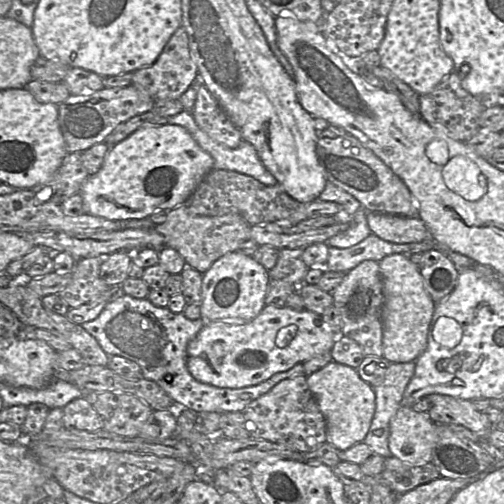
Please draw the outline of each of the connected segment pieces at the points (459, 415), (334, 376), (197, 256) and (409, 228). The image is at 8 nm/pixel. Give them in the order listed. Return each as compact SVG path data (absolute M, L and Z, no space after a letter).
M440 394L426 397L429 403L427 414L434 423L461 425L476 434L480 440L487 440L495 427L484 413L474 408L470 400Z
M331 361L322 369L306 377L326 422L326 442L339 452L364 442L375 411L373 388L363 381L356 369Z
M182 204L167 213L166 220L154 226L164 237L164 245L176 250L187 264L201 274L223 255L237 251L250 238L252 226L237 213L222 216L197 216L190 214L187 205Z
M367 213L367 223L373 234L396 244L419 243L432 239L427 226L417 216Z

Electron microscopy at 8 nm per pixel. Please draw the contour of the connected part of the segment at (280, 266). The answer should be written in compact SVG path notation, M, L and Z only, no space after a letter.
M281 249L276 265L269 271L271 280L302 285L309 267L302 260L303 249Z

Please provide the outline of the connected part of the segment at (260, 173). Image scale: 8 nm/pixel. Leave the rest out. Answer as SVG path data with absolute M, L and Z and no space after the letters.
M182 111L169 117L169 124L179 125L189 131L199 146L214 159L215 170L228 170L251 176L266 186L278 184L268 171L252 144L243 140L237 148L228 148L212 140L194 120L190 111Z

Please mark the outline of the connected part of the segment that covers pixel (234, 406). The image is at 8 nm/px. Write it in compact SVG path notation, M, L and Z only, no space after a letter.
M122 293L108 302L96 319L81 326L96 339L107 355L121 356L137 363L144 379L156 382L177 406L197 413L242 412L282 380L304 375L304 364L298 363L255 386L218 388L197 381L187 366L187 348L205 323L201 318L190 320L183 313L173 313L168 307L156 307L147 298L137 299Z

